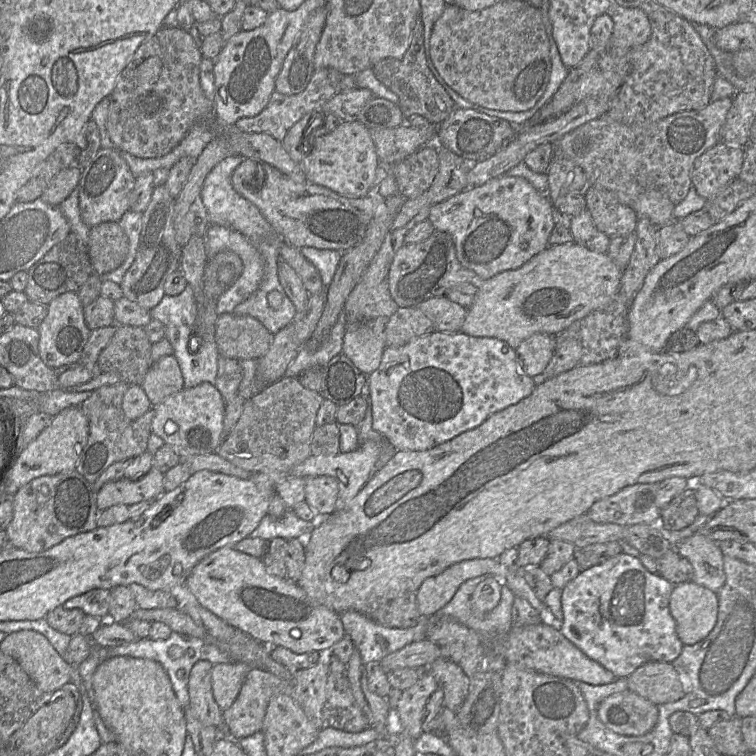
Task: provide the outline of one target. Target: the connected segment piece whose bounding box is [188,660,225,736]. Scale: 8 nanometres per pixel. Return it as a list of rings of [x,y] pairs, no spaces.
[[[200,660],[192,667],[188,683],[189,707],[201,723],[218,728],[221,736],[225,733],[224,716],[212,692],[213,666],[207,660]]]

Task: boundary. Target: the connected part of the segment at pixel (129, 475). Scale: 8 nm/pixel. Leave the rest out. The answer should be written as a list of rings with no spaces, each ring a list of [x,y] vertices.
[[[146,451],[136,457],[111,464],[93,483],[95,498],[101,487],[110,481],[120,479],[136,480],[152,469],[153,454]]]

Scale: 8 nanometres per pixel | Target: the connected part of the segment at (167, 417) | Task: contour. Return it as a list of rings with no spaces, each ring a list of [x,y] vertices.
[[[209,382],[184,387],[153,408],[152,432],[173,447],[180,457],[216,452],[224,439],[225,401],[216,386]]]

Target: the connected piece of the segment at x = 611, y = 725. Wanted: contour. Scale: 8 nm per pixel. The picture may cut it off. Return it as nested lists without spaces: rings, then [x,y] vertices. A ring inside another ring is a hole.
[[[625,690],[606,697],[598,706],[598,717],[613,732],[624,736],[643,736],[658,720],[657,705]]]

